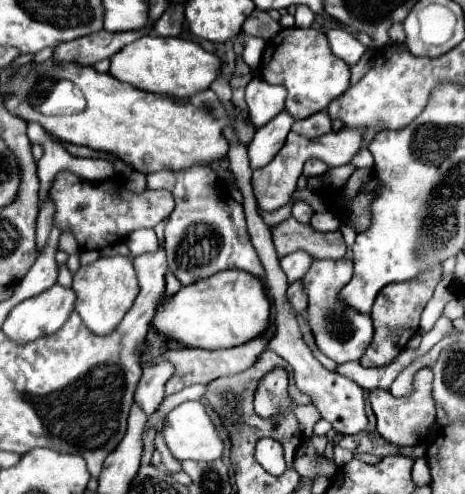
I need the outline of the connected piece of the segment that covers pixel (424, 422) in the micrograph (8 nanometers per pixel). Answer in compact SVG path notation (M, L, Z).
M426 367L418 371L414 377L414 395L396 398L384 389L374 389L369 392L369 401L376 413L376 419L378 419L378 433L386 441L406 447L406 445L418 445L428 437L430 425L436 419L436 407L434 407L434 399L432 399L432 383L433 372L431 368Z

